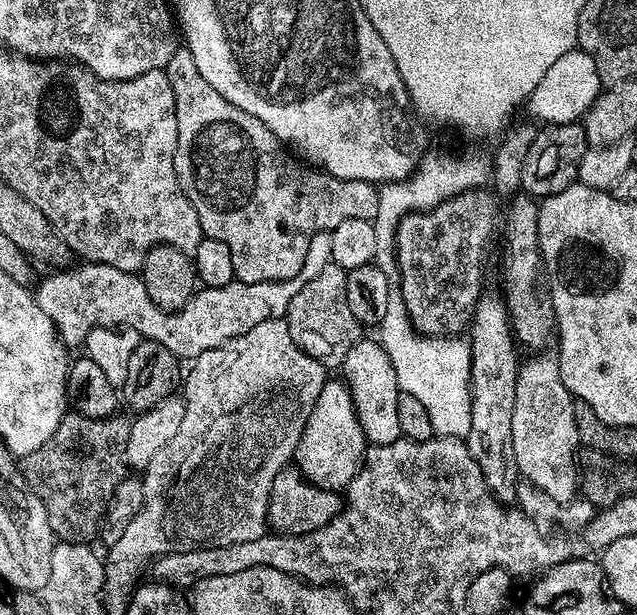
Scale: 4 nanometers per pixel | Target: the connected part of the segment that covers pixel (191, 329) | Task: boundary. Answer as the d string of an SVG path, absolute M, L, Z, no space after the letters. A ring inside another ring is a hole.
M331 231L317 232L317 236L309 240L309 252L297 276L284 282L245 284L234 281L221 288L199 288L185 308L170 312L157 308L157 304L149 300L149 292L145 292L145 284L138 273L121 272L121 268L96 262L56 269L48 273L51 275L39 287L34 287L33 293L41 312L55 325L55 333L64 347L82 347L93 328L110 326L136 330L140 339L164 345L180 360L193 360L201 352L209 352L209 348L217 348L230 338L249 332L249 328L265 324L265 320L283 318L289 304L293 304L293 296L332 262L332 252Z

